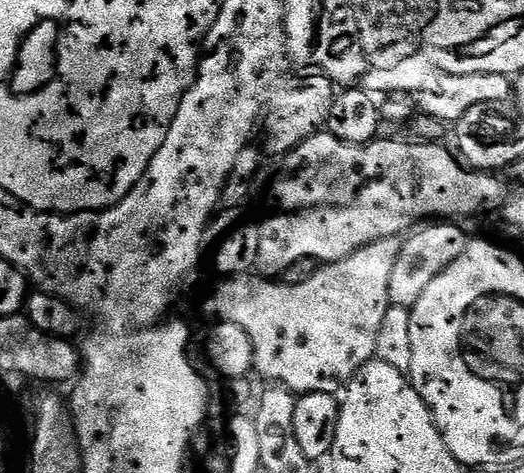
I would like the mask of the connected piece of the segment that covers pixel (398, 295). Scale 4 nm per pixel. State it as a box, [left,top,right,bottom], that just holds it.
[388,221,468,307]

